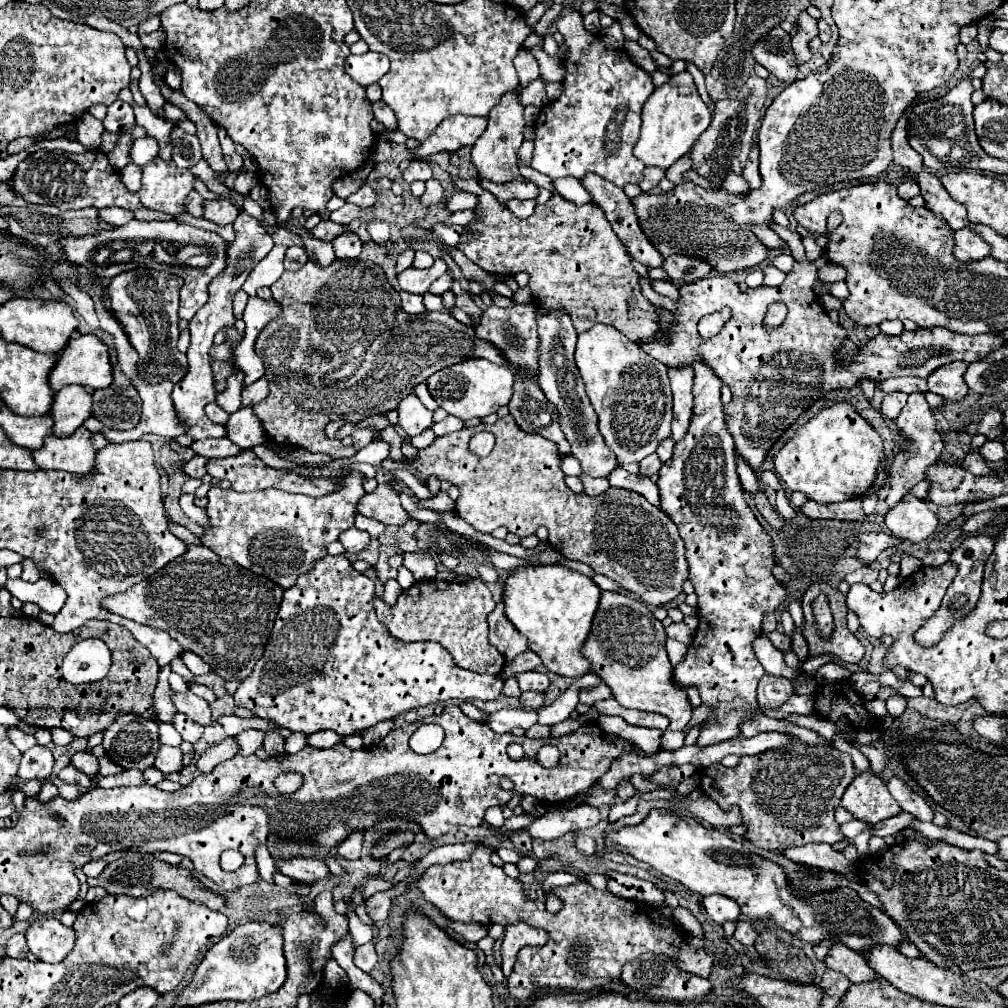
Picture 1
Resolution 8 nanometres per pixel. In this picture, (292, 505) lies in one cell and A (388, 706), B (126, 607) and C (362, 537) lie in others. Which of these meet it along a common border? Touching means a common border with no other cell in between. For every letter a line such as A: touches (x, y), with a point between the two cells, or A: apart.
A: touches (305, 572)
B: touches (243, 566)
C: touches (345, 530)

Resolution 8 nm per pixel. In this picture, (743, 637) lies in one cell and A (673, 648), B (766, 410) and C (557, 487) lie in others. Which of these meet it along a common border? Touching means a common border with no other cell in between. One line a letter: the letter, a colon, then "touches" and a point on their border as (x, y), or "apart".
A: touches (683, 657)
B: touches (729, 431)
C: touches (679, 536)

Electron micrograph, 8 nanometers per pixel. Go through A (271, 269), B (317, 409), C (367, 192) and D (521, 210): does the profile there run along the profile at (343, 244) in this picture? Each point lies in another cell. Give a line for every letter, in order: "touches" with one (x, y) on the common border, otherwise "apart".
A: apart
B: touches (347, 258)
C: apart
D: apart

